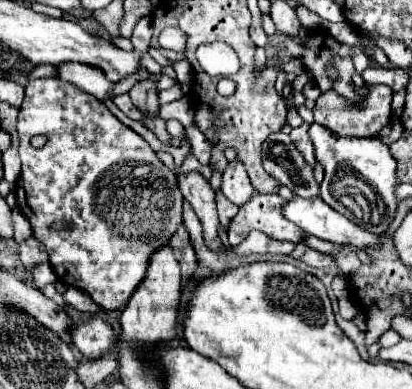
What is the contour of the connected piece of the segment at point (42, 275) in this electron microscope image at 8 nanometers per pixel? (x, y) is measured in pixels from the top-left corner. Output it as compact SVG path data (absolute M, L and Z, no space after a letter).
M48 261L42 263L38 271L34 271L34 287L36 289L44 289L48 283L52 283L56 279L58 277L56 277L56 273L54 273L54 269L52 269L52 265Z

